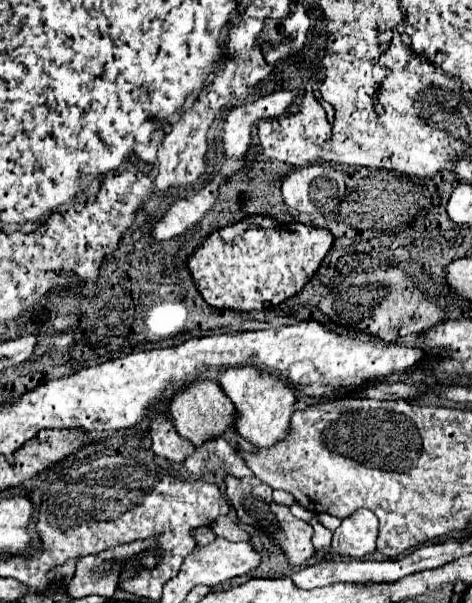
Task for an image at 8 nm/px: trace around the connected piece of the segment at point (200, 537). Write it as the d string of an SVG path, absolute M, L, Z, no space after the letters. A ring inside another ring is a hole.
M198 527L198 529L192 531L192 537L194 537L196 545L208 545L216 535L214 535L214 531L210 527Z

